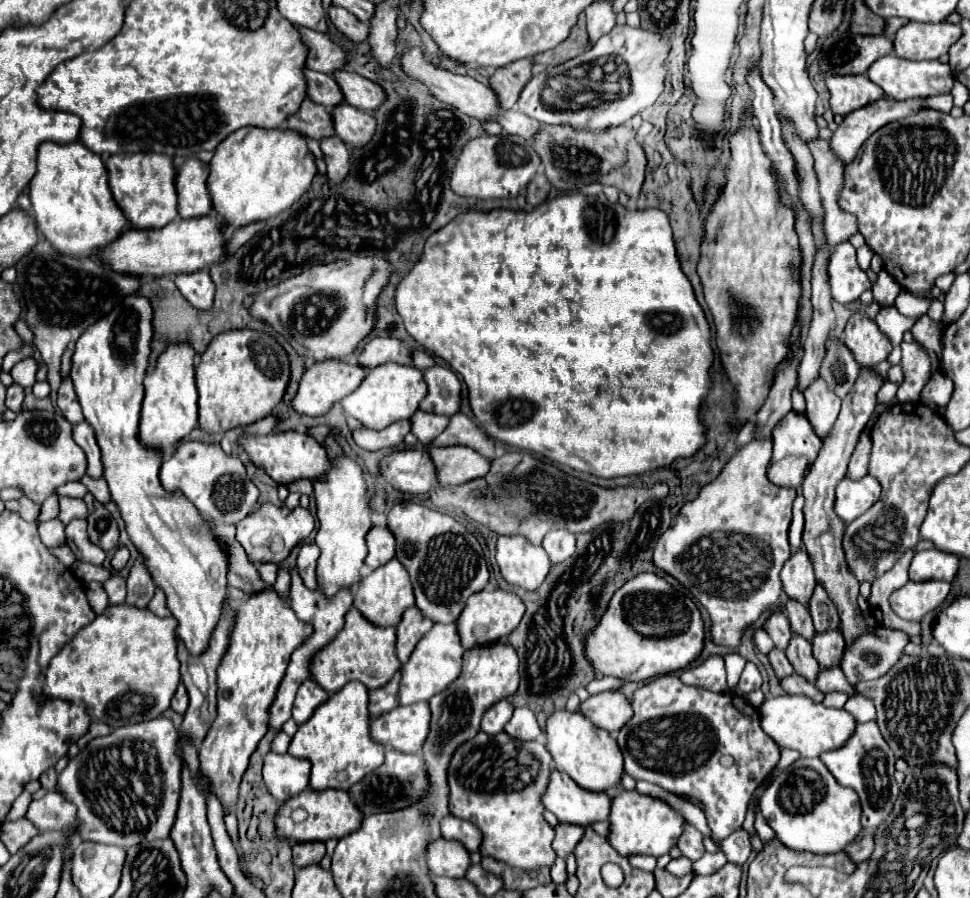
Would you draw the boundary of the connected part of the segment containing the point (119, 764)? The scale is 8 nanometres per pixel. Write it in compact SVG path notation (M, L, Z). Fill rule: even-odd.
M158 716L146 722L114 728L108 736L90 740L74 758L68 760L68 766L58 774L56 792L60 792L66 800L70 800L76 806L78 834L82 840L128 848L140 842L170 836L170 828L174 826L176 820L182 790L180 784L182 758L178 756L176 742L178 730L174 728L172 720L166 716Z

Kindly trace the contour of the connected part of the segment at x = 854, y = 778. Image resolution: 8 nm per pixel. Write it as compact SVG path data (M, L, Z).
M856 722L854 734L848 738L848 742L836 750L820 754L820 760L832 770L836 780L842 786L852 786L862 802L862 826L866 830L874 830L888 810L892 810L892 802L896 800L900 786L894 780L894 754L884 742L876 722Z

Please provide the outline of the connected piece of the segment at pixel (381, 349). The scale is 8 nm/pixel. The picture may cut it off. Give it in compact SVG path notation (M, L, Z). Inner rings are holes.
M372 338L366 342L364 350L358 356L358 364L366 370L372 370L386 362L398 362L398 364L412 364L410 350L394 338Z

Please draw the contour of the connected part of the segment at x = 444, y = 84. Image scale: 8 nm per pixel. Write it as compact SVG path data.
M410 48L410 50L406 50L402 54L402 70L410 78L422 82L436 100L446 102L446 104L458 108L460 112L470 114L470 116L474 116L478 120L490 120L492 114L498 110L498 98L488 86L480 84L478 80L474 80L470 76L460 76L460 74L454 74L454 72L448 72L448 70L442 70L442 68L434 66L430 60L426 60L426 56L424 56L424 52L420 48Z

